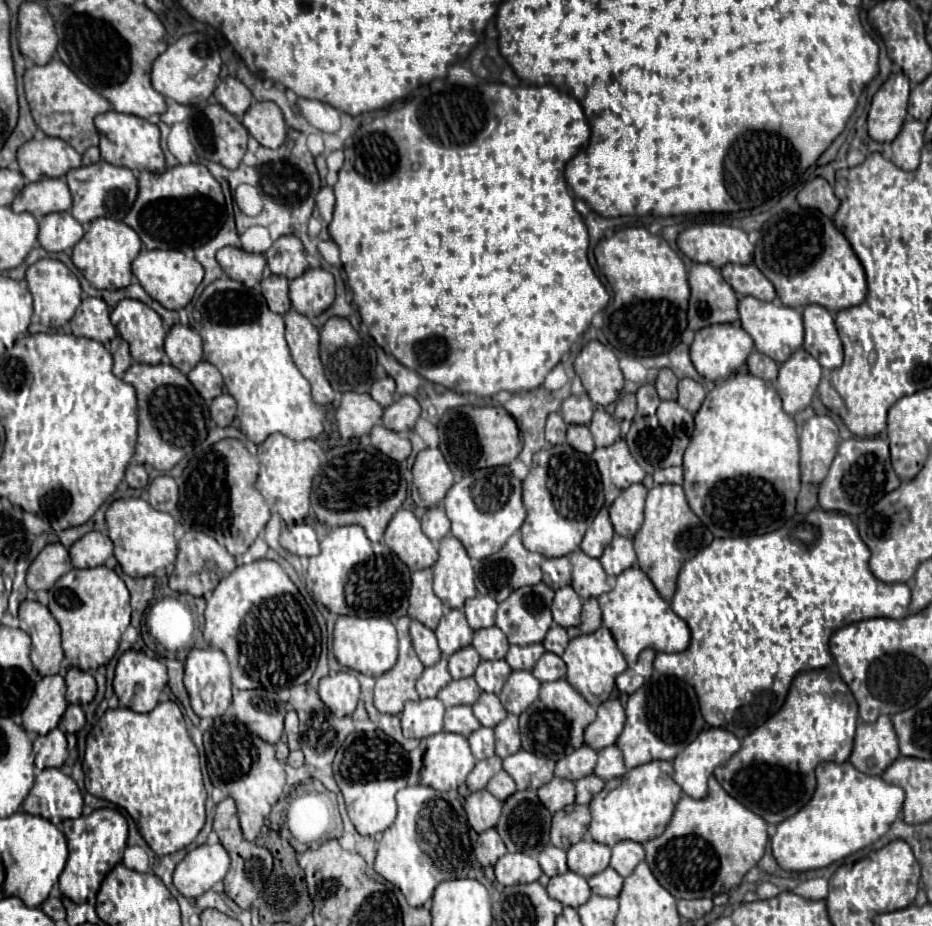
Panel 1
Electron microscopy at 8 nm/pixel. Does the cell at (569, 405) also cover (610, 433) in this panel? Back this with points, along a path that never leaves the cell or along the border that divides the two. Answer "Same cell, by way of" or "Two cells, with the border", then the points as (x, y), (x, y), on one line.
Two cells, with the border (589, 426), (591, 424), (593, 413), (596, 406)

